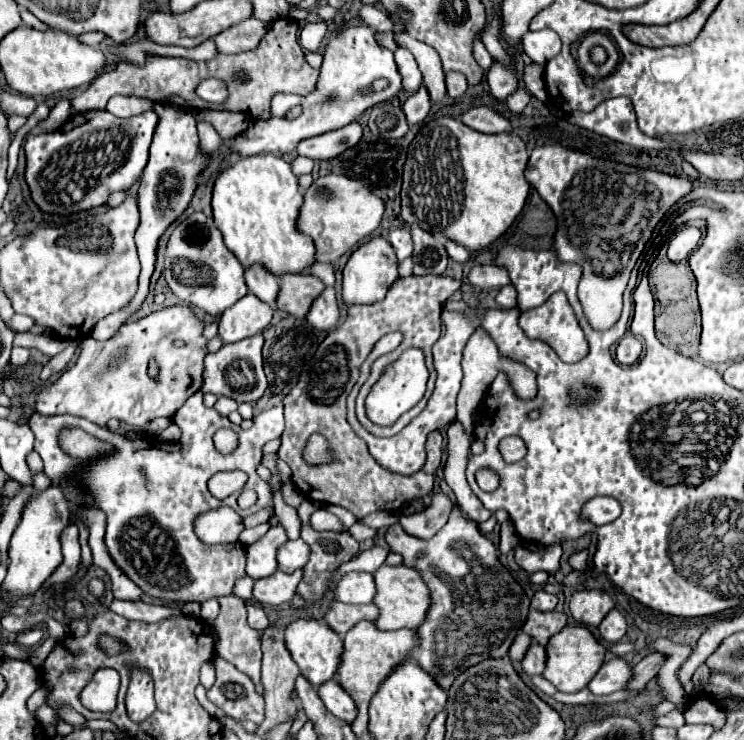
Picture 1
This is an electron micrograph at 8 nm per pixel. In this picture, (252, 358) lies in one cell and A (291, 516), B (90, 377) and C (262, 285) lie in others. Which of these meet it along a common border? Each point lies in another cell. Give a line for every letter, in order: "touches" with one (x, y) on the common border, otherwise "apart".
A: apart
B: touches (203, 371)
C: apart

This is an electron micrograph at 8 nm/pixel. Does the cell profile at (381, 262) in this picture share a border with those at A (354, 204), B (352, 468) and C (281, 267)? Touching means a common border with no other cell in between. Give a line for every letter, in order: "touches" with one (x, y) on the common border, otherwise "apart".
A: touches (364, 240)
B: touches (375, 301)
C: apart

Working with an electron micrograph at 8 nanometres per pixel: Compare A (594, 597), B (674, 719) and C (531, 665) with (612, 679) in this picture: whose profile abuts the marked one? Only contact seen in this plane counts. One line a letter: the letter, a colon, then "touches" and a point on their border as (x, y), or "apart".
A: apart
B: apart
C: apart

